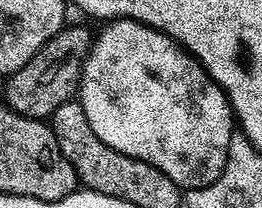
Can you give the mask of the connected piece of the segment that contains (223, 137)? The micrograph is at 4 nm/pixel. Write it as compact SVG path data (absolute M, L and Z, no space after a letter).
M118 18L104 23L101 31L96 31L92 39L89 54L85 57L85 67L81 70L81 85L79 87L79 101L83 112L87 116L87 124L91 124L91 132L99 136L107 148L115 148L115 152L123 152L123 156L131 156L135 160L143 160L159 172L171 176L175 184L181 187L182 191L188 192L193 189L207 188L223 172L225 161L228 158L228 148L233 143L235 133L235 115L233 107L229 105L229 98L221 89L219 83L214 82L209 76L208 70L187 50L181 43L170 38L162 30L156 30L145 22L137 22L134 18Z

